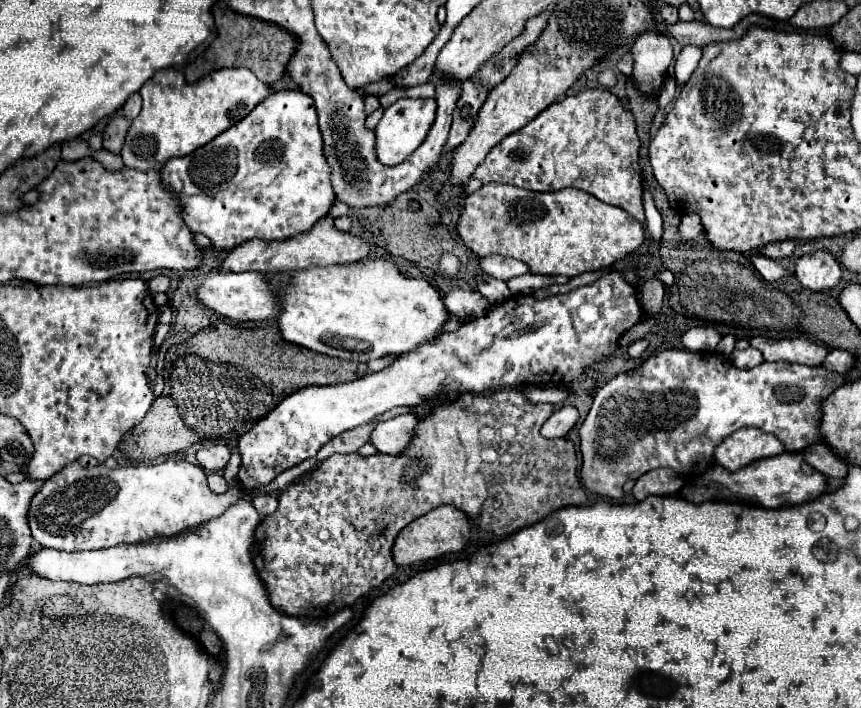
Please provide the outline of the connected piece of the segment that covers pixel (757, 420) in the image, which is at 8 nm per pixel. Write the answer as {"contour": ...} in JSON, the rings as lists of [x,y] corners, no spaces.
{"contour":[[[668,349],[648,357],[638,369],[620,373],[608,381],[594,397],[592,409],[580,427],[582,451],[582,483],[596,495],[608,499],[622,499],[624,483],[638,479],[644,473],[670,467],[676,473],[702,473],[714,463],[714,449],[742,427],[758,427],[772,433],[788,452],[804,451],[808,443],[820,441],[818,417],[820,399],[844,381],[838,373],[824,367],[806,367],[798,363],[760,363],[752,369],[738,369],[718,353],[692,353],[686,349]]]}

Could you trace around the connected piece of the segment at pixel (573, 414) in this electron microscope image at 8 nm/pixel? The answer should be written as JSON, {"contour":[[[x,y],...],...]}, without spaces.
{"contour":[[[564,405],[558,411],[554,411],[548,421],[542,425],[542,435],[548,439],[556,439],[556,437],[564,437],[578,421],[578,409]]]}

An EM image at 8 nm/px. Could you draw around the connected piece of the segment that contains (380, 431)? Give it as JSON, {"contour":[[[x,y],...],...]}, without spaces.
{"contour":[[[412,413],[408,415],[398,415],[394,419],[382,421],[374,427],[370,441],[376,445],[378,451],[390,453],[390,455],[400,455],[404,449],[412,443],[414,429],[420,423],[420,419]]]}

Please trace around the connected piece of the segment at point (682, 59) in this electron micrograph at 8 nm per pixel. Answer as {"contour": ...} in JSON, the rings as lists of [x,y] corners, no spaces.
{"contour":[[[682,49],[680,55],[676,57],[676,65],[674,65],[674,75],[678,79],[678,83],[686,84],[690,79],[690,75],[694,73],[698,61],[700,61],[702,51],[700,49]]]}

